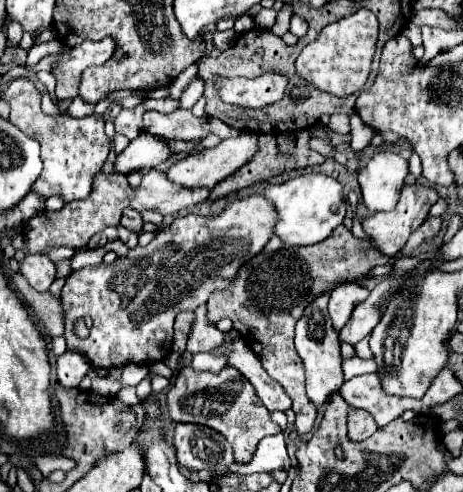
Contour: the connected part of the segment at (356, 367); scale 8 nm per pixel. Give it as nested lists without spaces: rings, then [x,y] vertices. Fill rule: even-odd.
[[[358,356],[353,357],[351,360],[342,358],[342,367],[345,380],[357,375],[377,372],[377,364],[374,359],[364,360]]]

